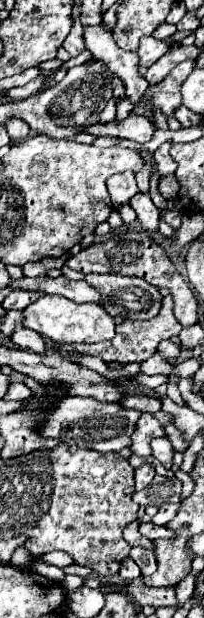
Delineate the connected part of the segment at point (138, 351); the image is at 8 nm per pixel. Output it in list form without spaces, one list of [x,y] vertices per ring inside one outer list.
[[[167,295],[163,297],[163,307],[159,311],[157,317],[149,319],[149,321],[123,321],[121,325],[117,325],[117,333],[111,341],[105,341],[105,343],[93,343],[93,345],[59,345],[63,351],[77,351],[81,355],[89,353],[89,355],[97,355],[101,357],[105,363],[109,361],[121,361],[121,363],[131,363],[131,361],[145,361],[147,357],[151,357],[155,351],[157,351],[157,345],[159,341],[163,339],[169,339],[173,335],[179,335],[179,331],[183,329],[181,323],[177,323],[175,315],[173,315],[173,297]]]

